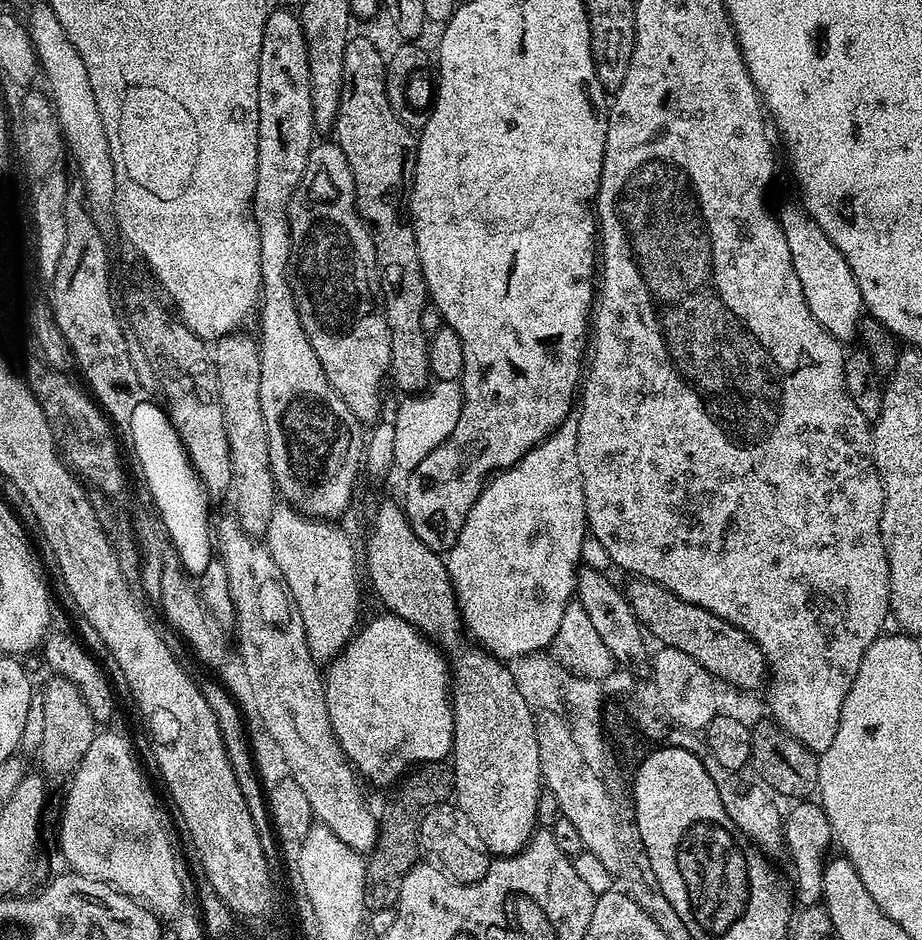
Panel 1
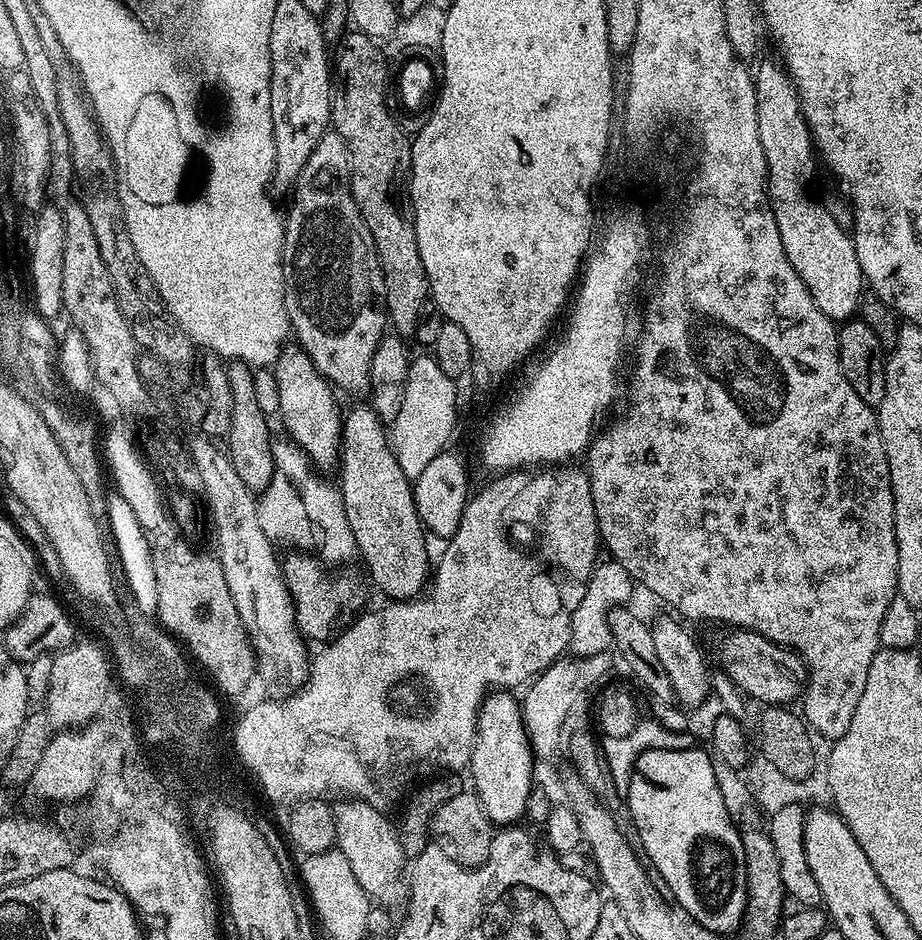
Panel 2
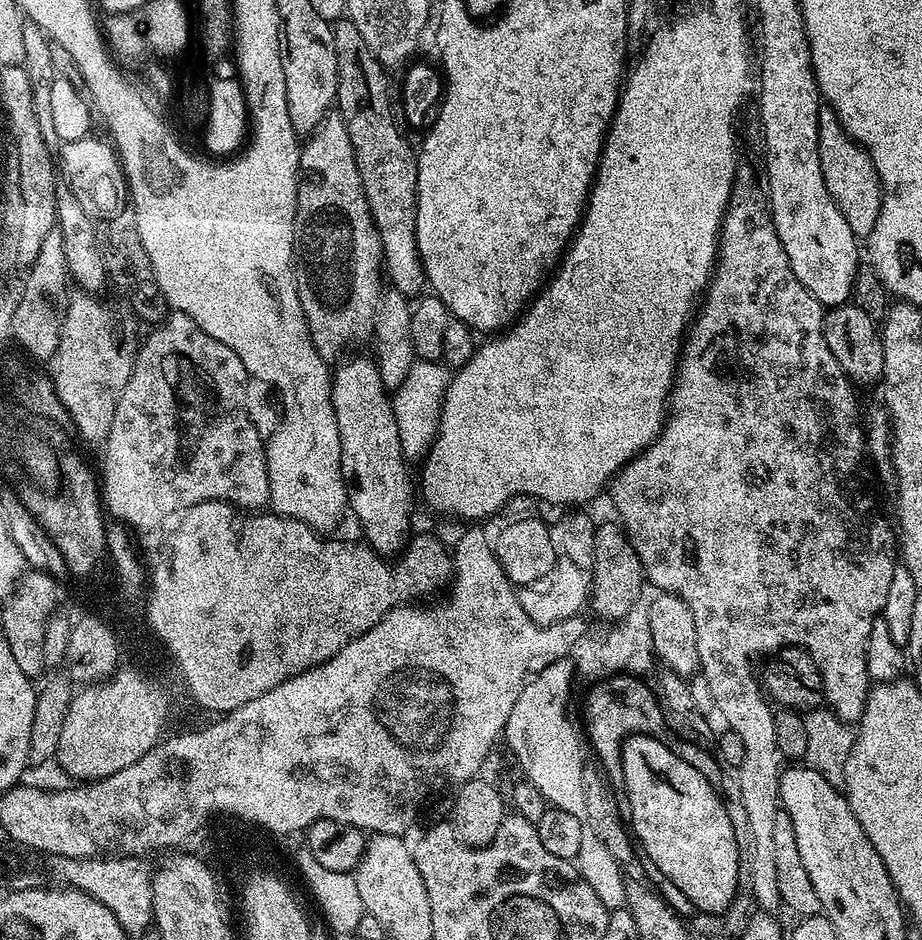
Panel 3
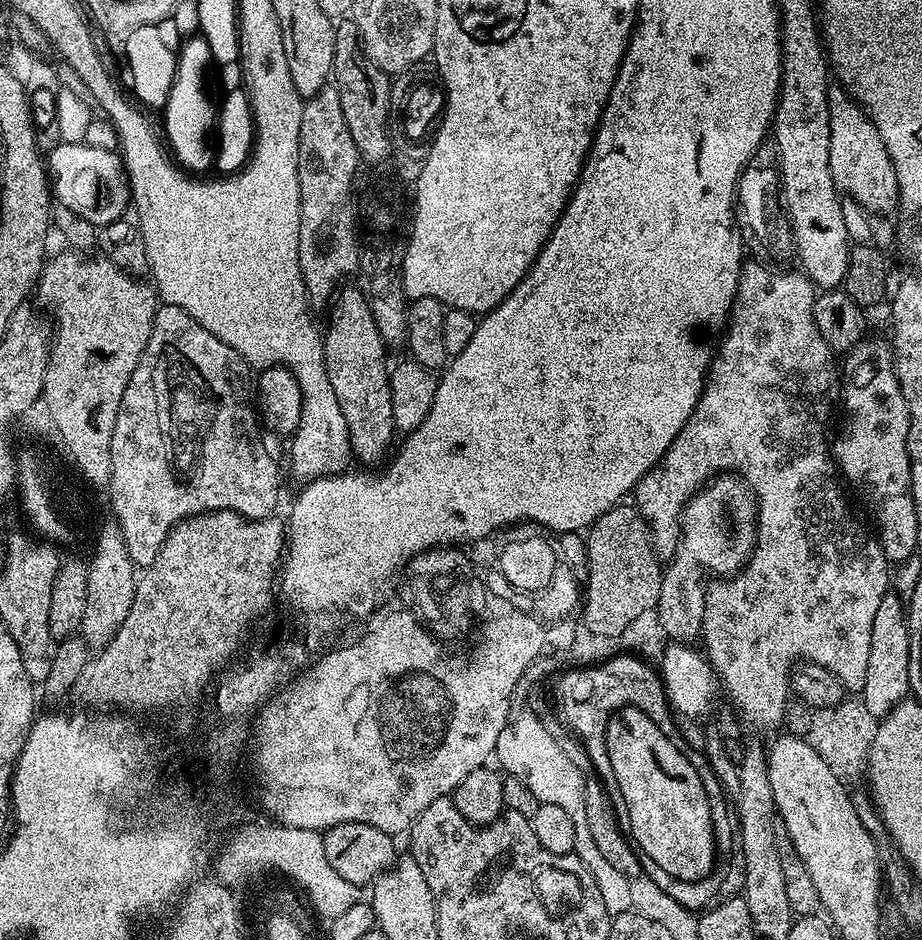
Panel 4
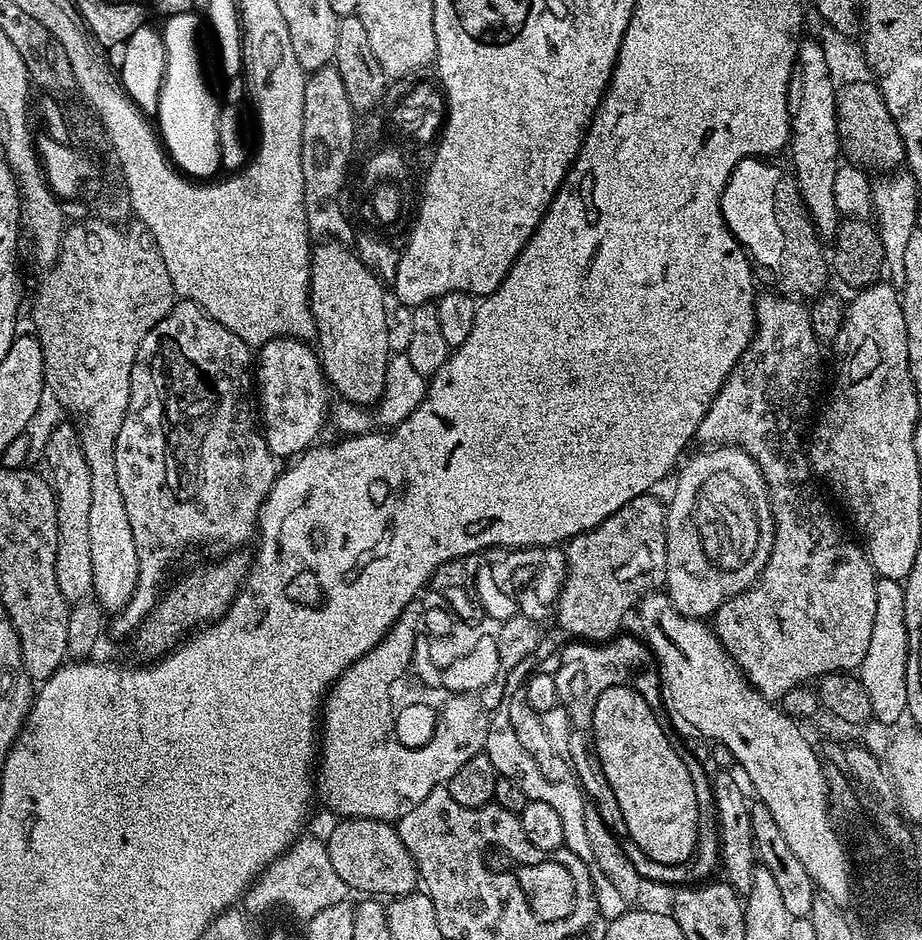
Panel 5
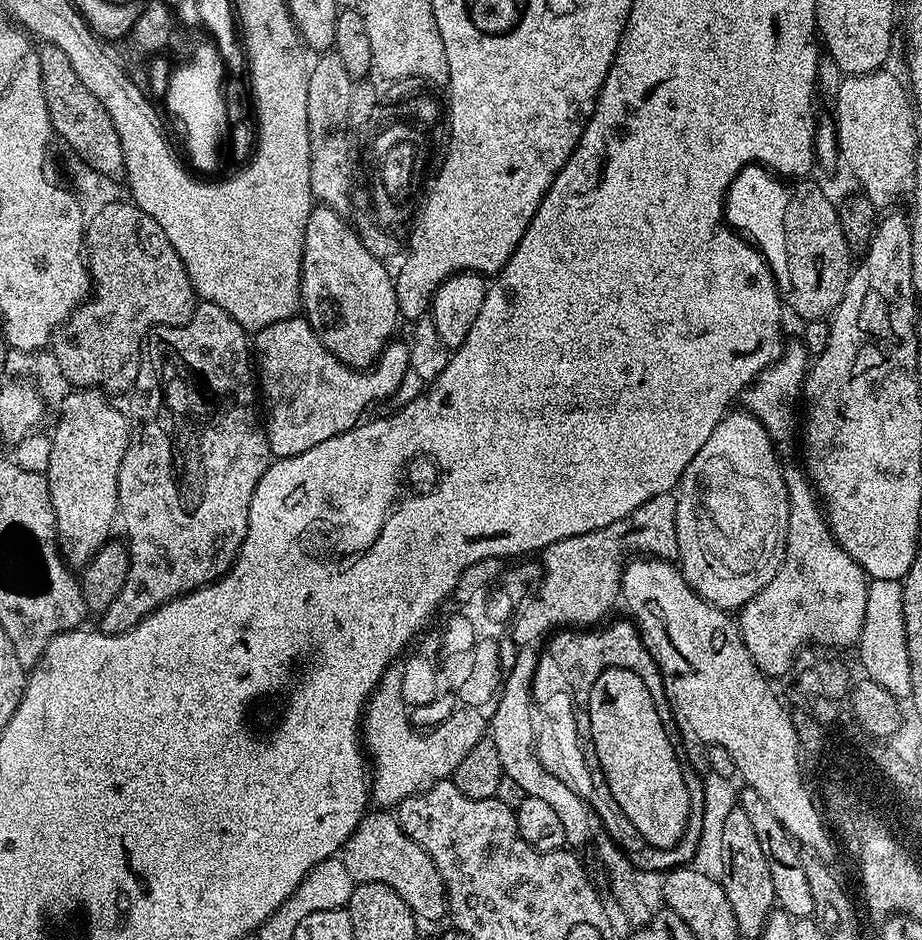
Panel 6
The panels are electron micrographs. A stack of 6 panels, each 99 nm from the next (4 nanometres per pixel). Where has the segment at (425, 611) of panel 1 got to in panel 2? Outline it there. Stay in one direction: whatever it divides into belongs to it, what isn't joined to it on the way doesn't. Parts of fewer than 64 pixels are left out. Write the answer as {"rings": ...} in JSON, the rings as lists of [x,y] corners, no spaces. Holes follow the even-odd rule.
{"rings":[[[364,403],[350,409],[349,412],[347,409],[343,421],[342,455],[338,461],[338,473],[340,472],[338,487],[346,510],[346,522],[350,522],[350,530],[354,530],[354,542],[359,559],[361,561],[364,559],[373,582],[388,595],[389,601],[403,602],[413,599],[425,591],[430,580],[428,544],[424,541],[426,529],[414,502],[413,481],[402,472],[398,458],[393,452],[386,424],[380,420],[371,406]]]}

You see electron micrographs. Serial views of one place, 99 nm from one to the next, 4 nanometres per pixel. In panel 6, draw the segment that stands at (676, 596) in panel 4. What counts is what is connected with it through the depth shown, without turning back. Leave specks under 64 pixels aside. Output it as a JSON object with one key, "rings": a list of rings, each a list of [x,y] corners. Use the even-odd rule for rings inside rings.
{"rings":[[[729,411],[714,426],[714,434],[706,438],[706,446],[694,454],[690,466],[682,474],[676,498],[676,537],[678,567],[684,581],[706,602],[716,608],[739,610],[762,586],[774,578],[784,556],[784,539],[788,525],[788,491],[784,468],[772,453],[774,441],[767,430],[749,412]]]}

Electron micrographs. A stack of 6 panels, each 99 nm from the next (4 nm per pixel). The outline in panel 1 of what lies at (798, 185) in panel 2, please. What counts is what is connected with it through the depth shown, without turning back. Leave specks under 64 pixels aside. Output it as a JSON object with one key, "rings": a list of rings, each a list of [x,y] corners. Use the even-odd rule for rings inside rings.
{"rings":[[[799,203],[779,209],[778,219],[782,234],[786,234],[790,262],[794,262],[794,274],[798,274],[798,282],[802,282],[802,294],[806,298],[806,306],[810,306],[810,314],[818,318],[818,322],[835,340],[855,341],[860,330],[860,318],[865,315],[866,309],[860,287],[846,258],[838,246],[826,238],[826,230],[822,230],[822,226],[818,226],[818,222],[814,222],[811,214]]]}

